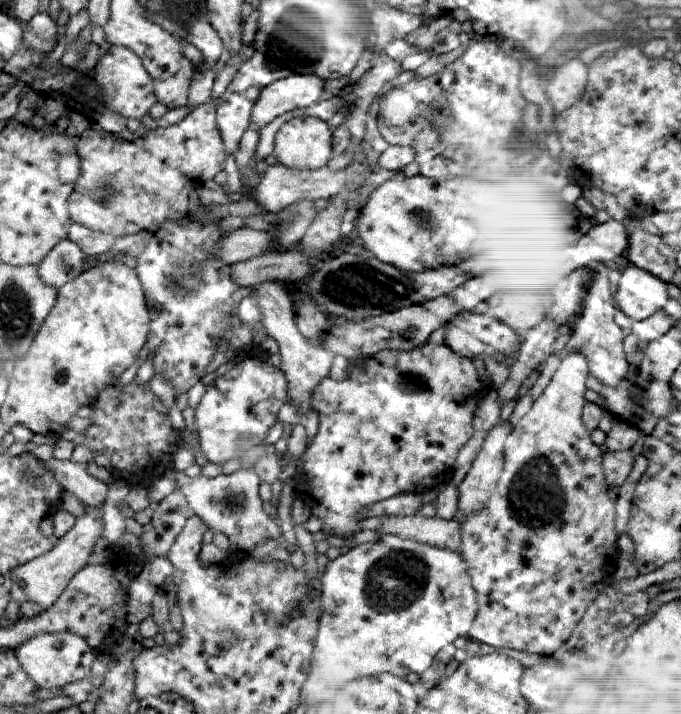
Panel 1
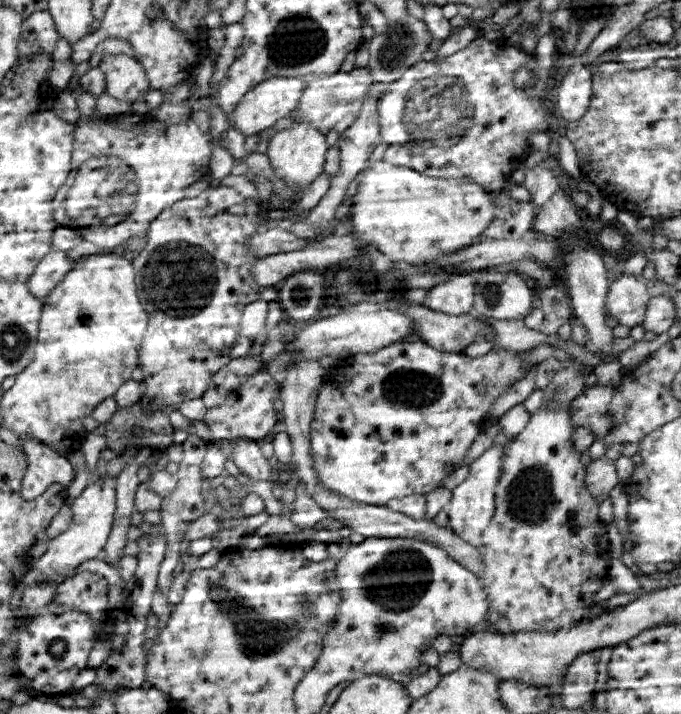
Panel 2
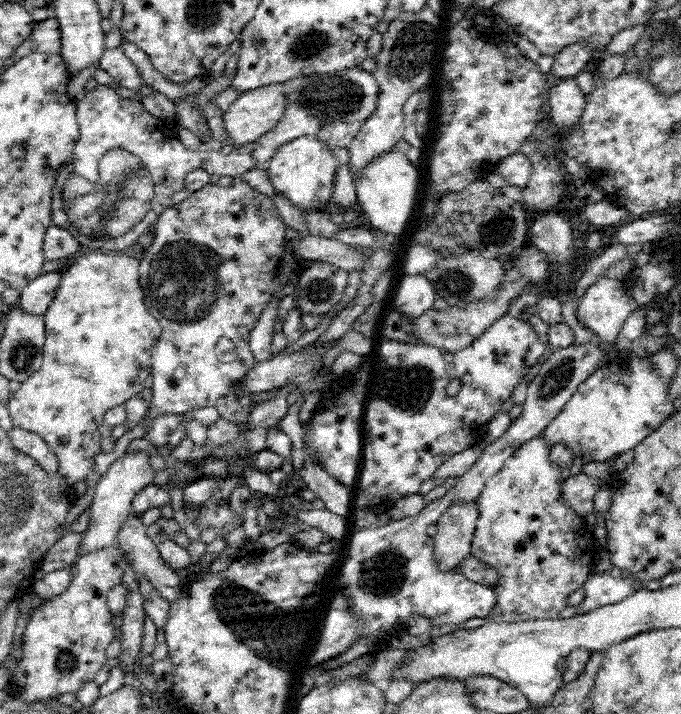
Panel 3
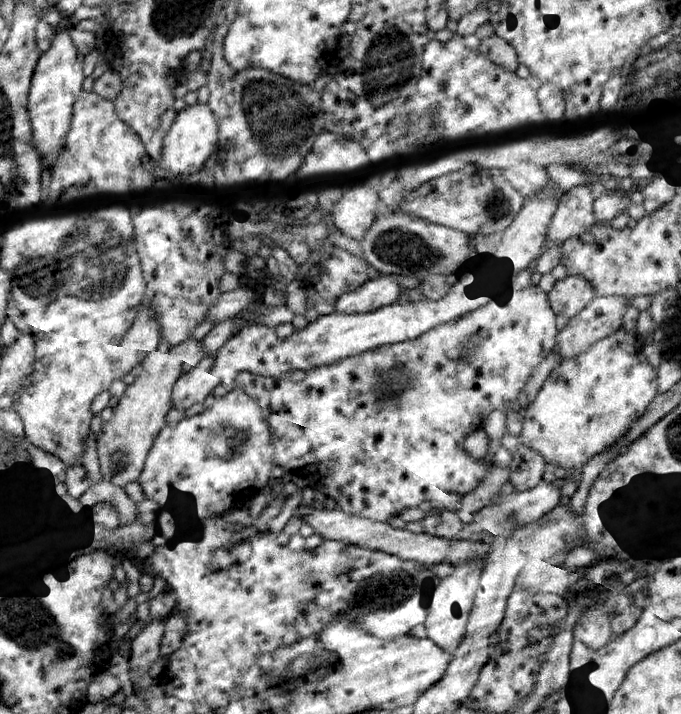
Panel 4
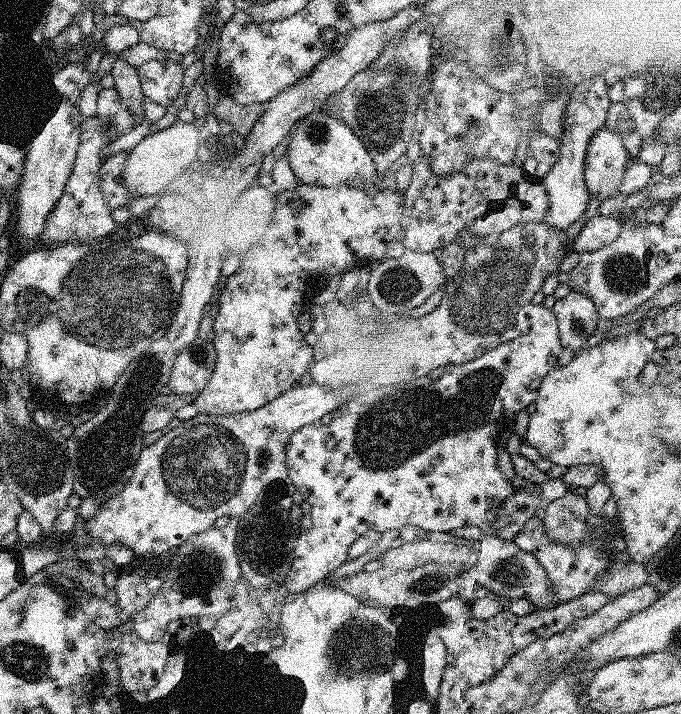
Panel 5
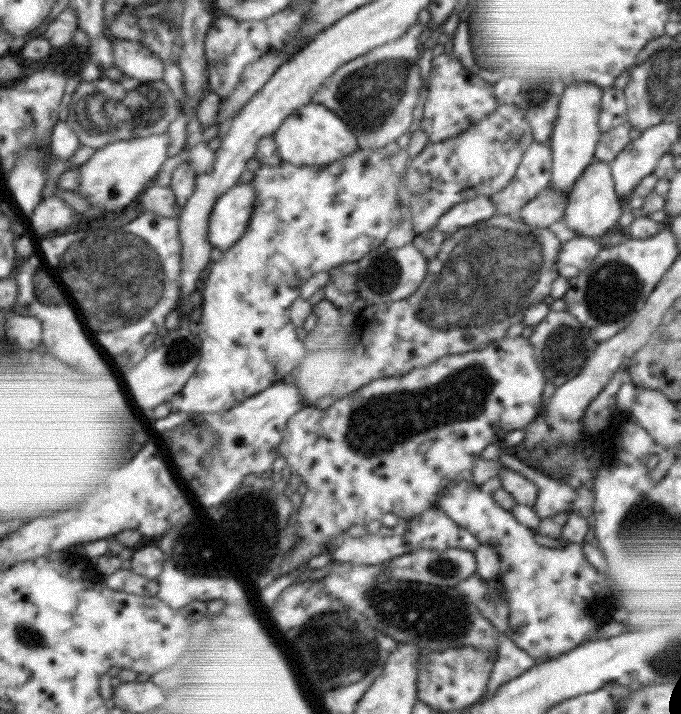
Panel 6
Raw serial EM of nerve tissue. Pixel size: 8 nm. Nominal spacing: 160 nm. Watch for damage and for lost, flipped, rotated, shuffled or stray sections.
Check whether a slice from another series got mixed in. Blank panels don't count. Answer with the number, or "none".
none

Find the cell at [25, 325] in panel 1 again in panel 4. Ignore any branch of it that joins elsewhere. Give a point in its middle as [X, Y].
[17, 365]

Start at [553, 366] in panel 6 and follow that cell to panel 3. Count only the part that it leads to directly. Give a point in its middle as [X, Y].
[607, 304]

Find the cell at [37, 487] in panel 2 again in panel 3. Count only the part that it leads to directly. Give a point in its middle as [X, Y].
[33, 444]

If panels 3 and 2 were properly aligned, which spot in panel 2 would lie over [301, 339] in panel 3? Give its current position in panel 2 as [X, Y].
[286, 335]

